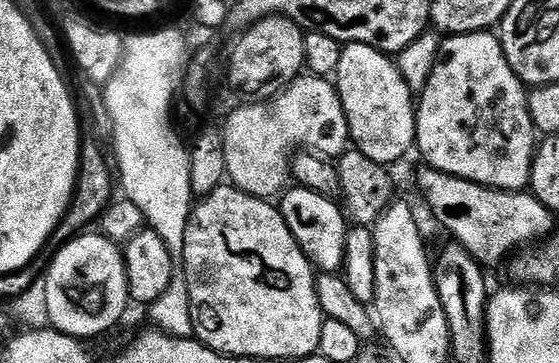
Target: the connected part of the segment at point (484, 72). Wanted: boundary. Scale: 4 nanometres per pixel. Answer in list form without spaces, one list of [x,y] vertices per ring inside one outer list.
[[[480,32],[477,34],[452,34],[444,37],[441,42],[442,57],[436,61],[435,66],[427,76],[427,82],[423,86],[421,93],[417,98],[417,109],[415,111],[415,141],[417,150],[423,153],[423,158],[428,167],[432,170],[440,170],[443,174],[452,174],[458,178],[464,178],[470,182],[476,182],[481,186],[487,186],[491,190],[514,190],[523,192],[530,187],[531,169],[533,168],[533,160],[537,153],[537,131],[533,120],[529,104],[527,103],[528,87],[524,86],[513,72],[513,68],[509,68],[509,60],[505,60],[503,49],[499,43],[498,37],[491,32]]]

